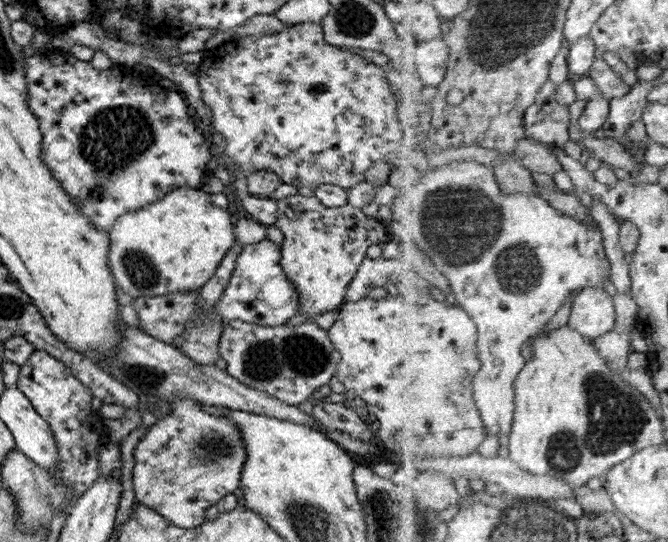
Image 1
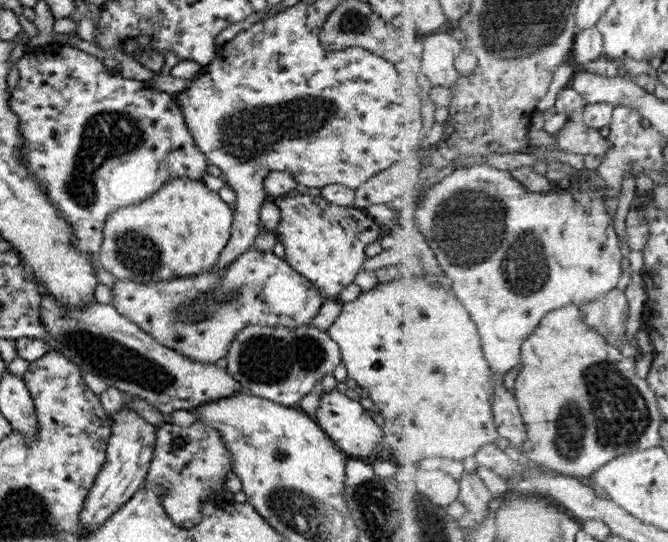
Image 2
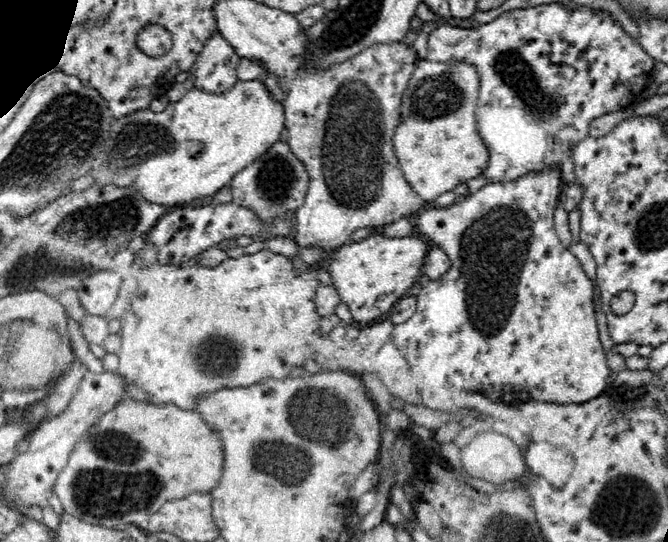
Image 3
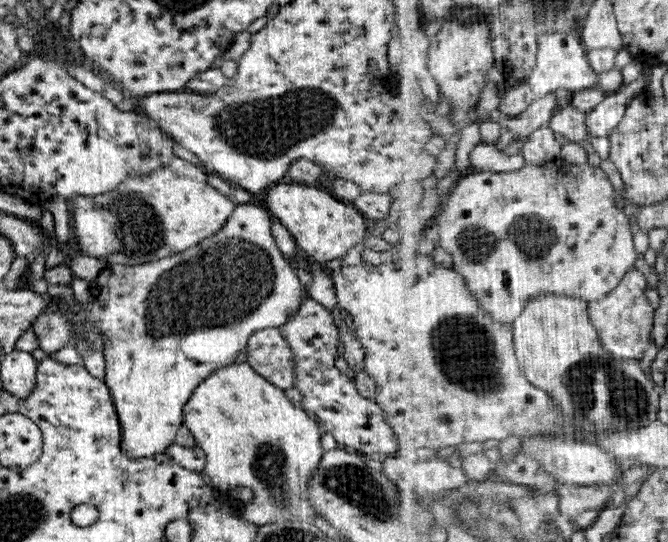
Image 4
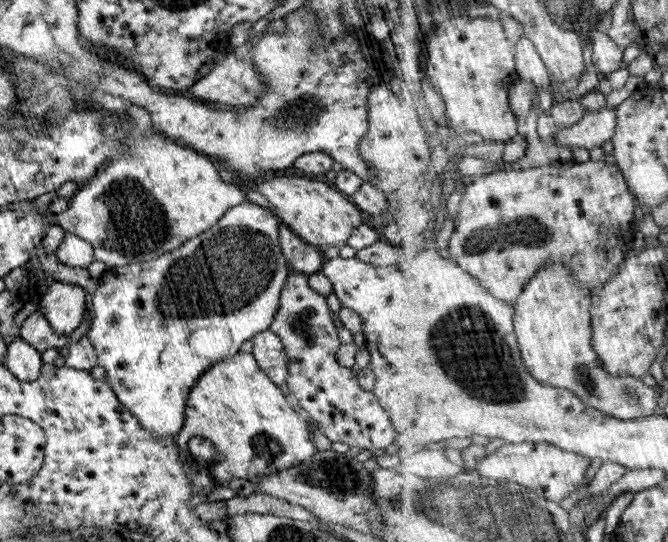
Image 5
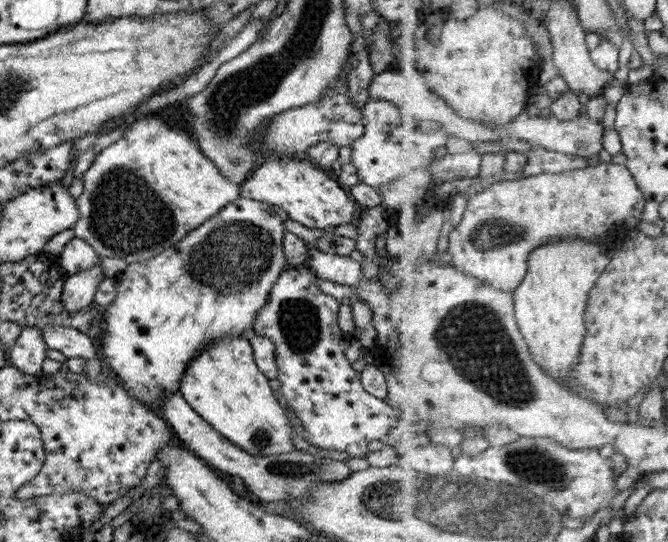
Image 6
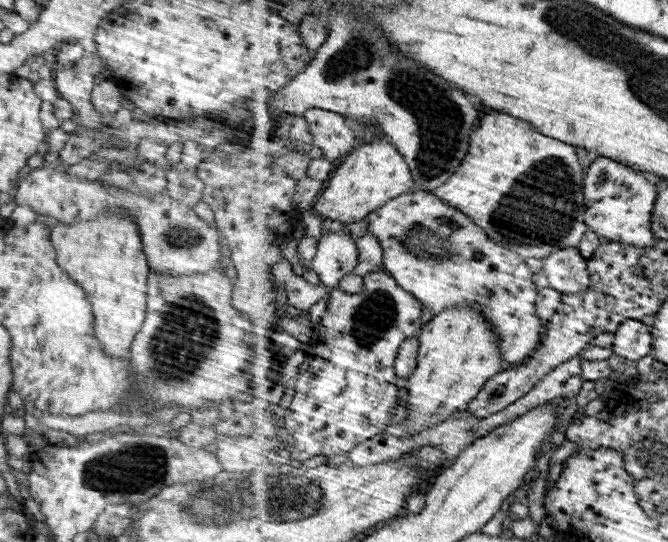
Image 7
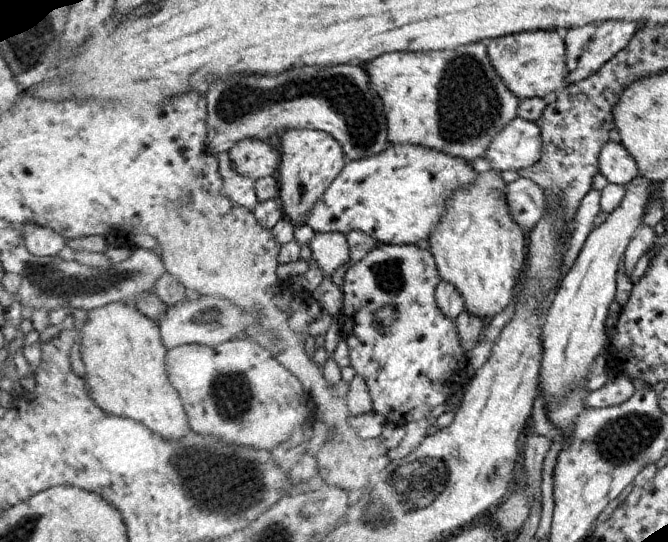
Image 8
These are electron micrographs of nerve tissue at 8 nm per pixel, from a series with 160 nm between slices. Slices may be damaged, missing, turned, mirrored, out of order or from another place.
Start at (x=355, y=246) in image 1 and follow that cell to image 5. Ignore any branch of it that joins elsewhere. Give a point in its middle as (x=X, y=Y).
(x=320, y=216)

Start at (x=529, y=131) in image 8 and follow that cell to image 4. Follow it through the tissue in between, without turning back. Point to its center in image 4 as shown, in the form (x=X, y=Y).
(x=53, y=330)

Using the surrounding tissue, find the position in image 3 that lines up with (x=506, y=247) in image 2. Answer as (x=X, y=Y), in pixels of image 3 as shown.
(x=295, y=440)

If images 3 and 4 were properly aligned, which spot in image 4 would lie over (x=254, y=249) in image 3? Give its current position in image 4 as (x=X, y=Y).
(x=342, y=354)

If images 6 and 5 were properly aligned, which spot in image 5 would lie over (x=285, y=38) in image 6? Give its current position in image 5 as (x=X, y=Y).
(x=285, y=38)

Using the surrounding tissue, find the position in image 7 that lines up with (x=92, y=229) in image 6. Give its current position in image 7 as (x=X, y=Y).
(x=575, y=229)

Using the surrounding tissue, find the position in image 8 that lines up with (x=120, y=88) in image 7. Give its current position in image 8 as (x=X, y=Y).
(x=55, y=228)

